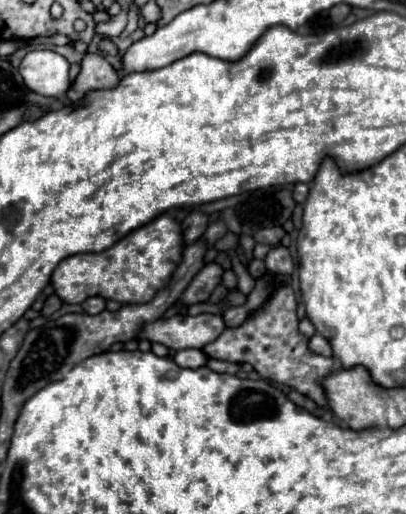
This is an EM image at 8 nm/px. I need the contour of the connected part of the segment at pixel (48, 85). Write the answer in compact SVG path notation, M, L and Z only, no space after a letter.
M31 51L23 57L19 73L27 87L43 97L63 99L69 81L69 61L55 51Z

